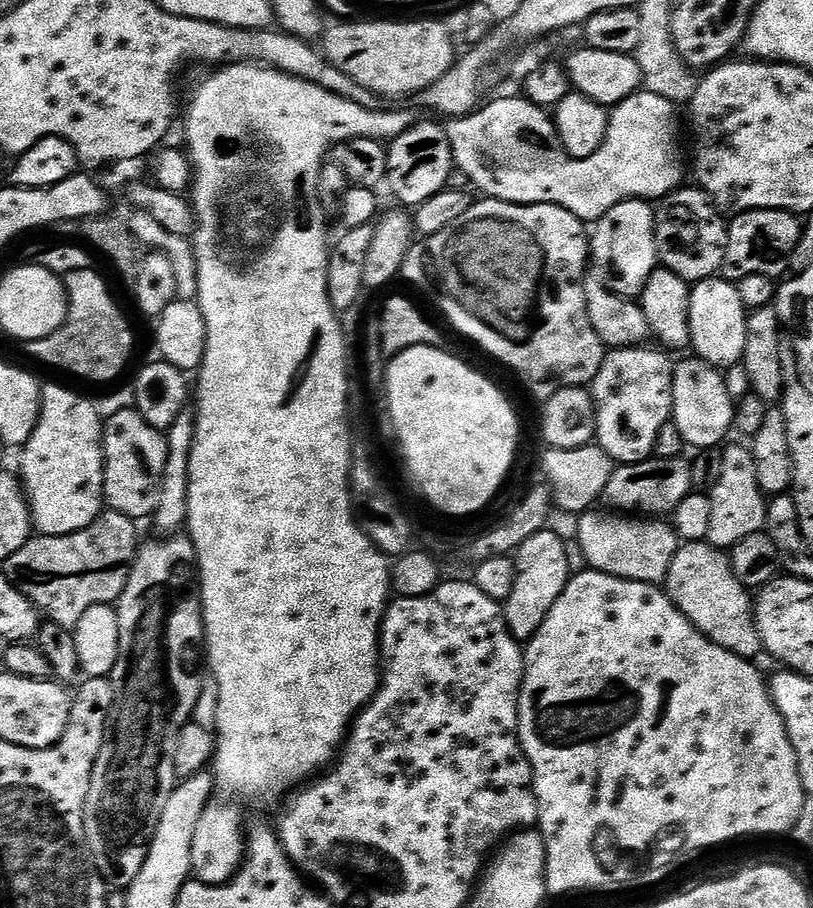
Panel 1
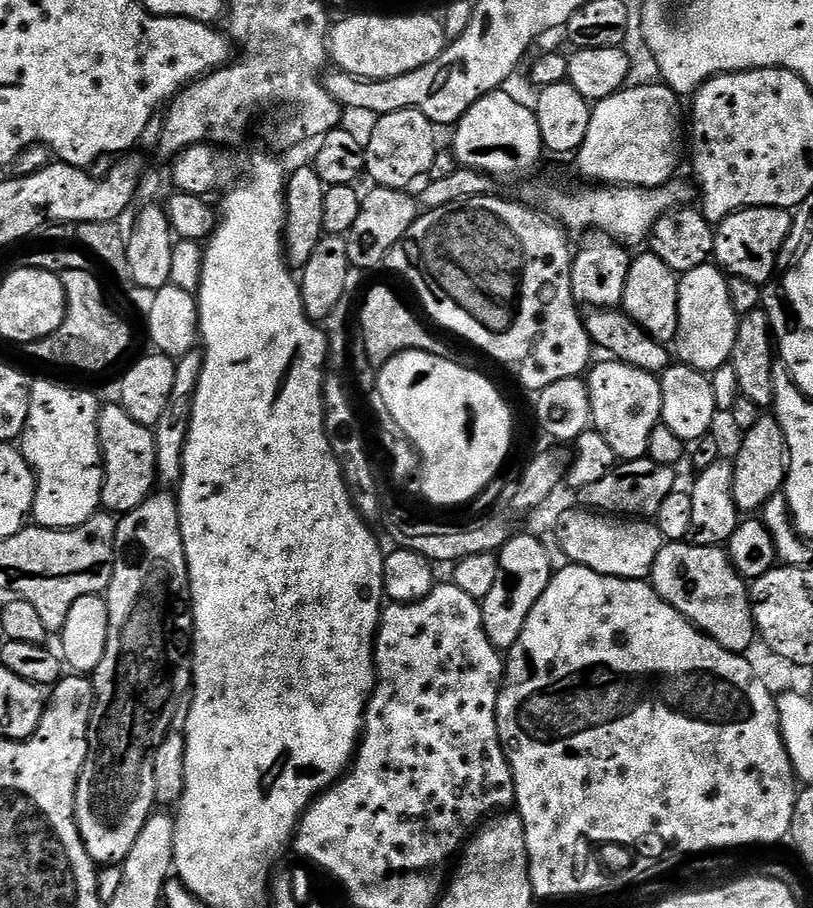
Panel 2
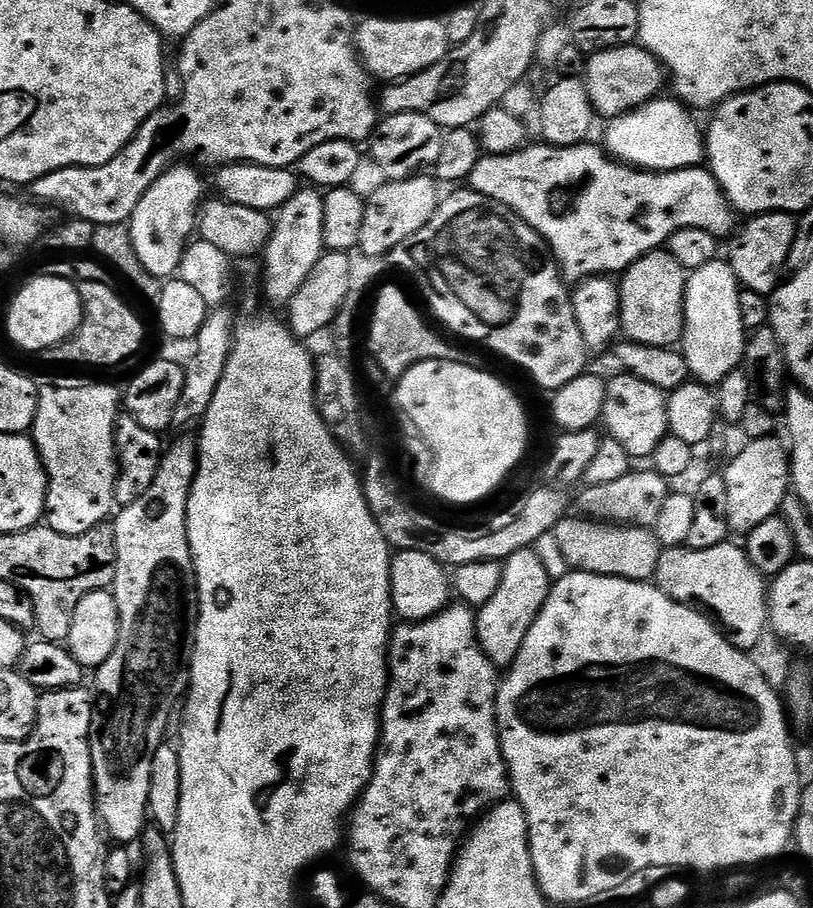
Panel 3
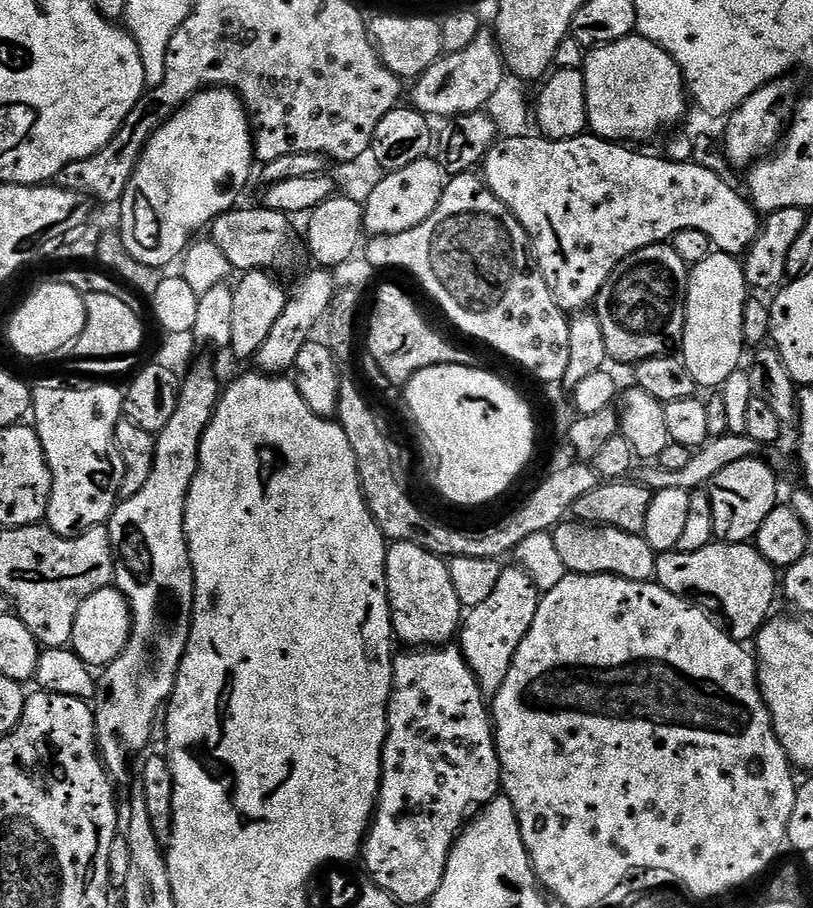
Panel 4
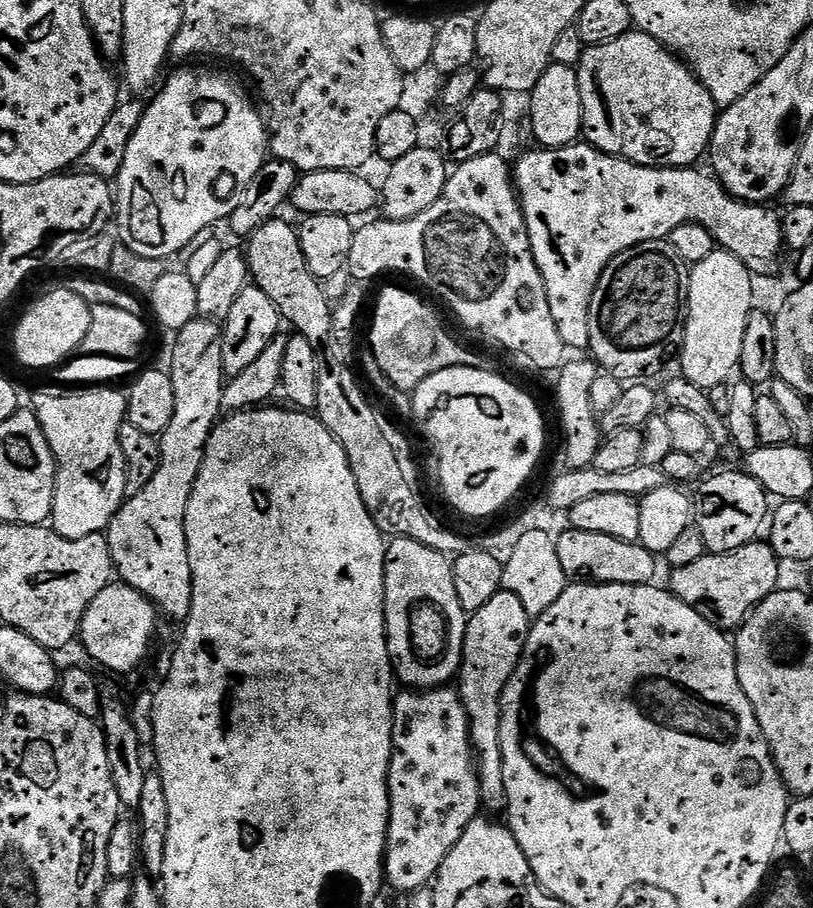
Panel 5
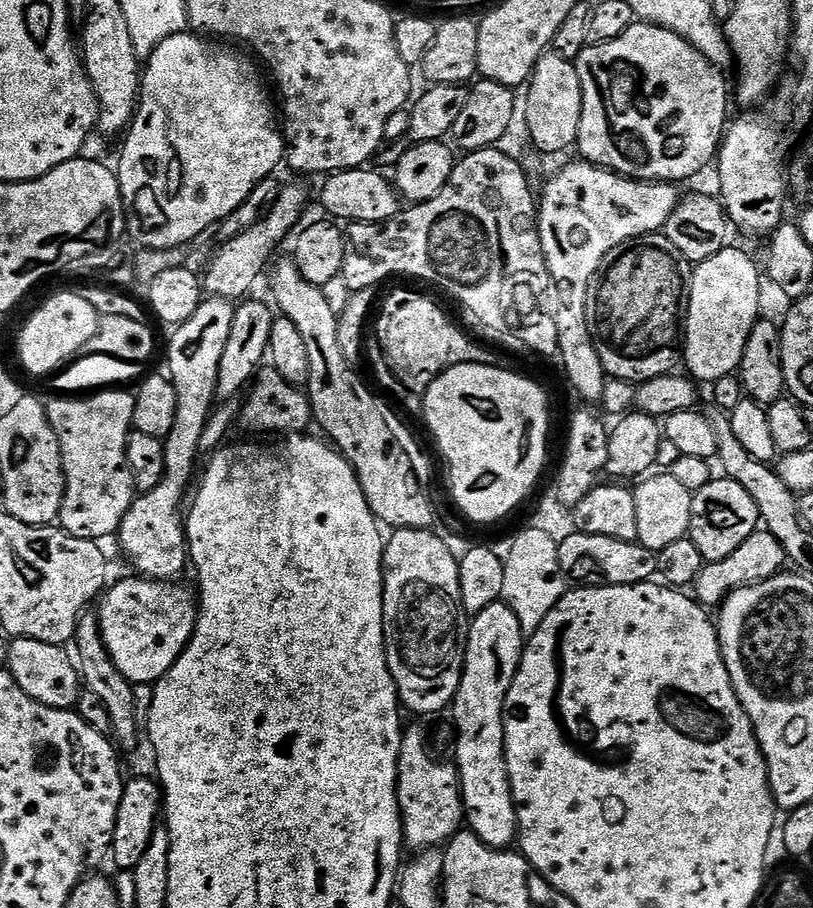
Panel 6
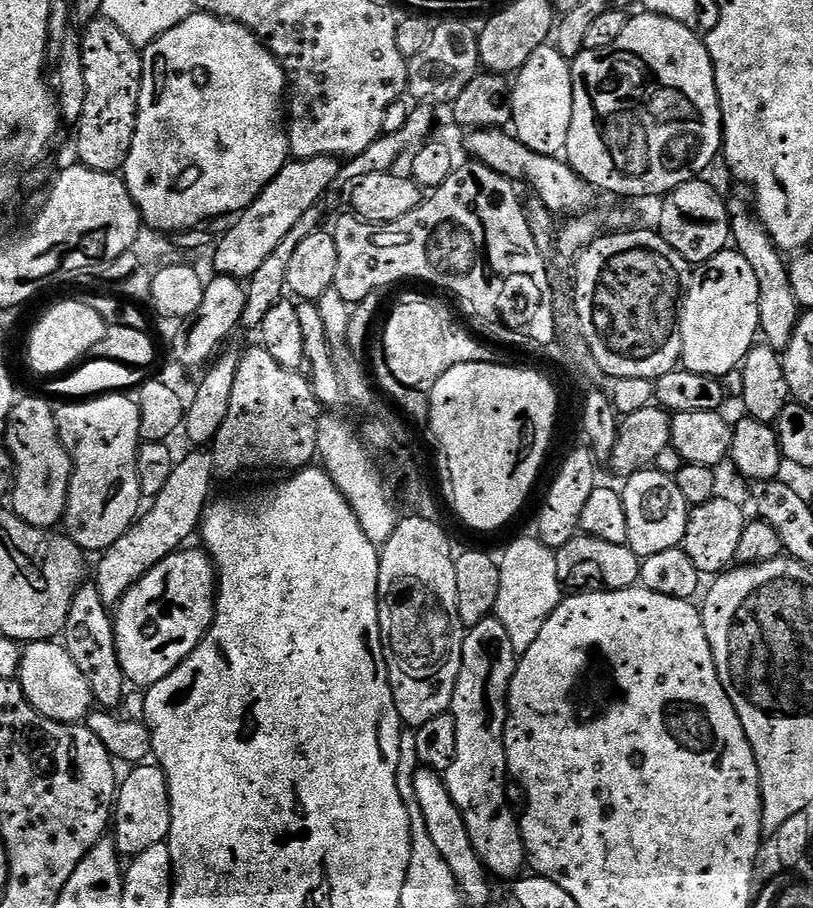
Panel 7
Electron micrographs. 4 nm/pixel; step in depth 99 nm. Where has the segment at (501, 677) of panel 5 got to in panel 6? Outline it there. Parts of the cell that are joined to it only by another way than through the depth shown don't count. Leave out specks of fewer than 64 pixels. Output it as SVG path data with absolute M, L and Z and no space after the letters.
M497 602L486 606L486 610L482 610L479 614L471 617L470 623L466 628L466 639L463 641L464 650L464 669L462 670L462 678L460 685L456 691L456 698L450 705L450 713L456 719L456 757L454 763L456 772L460 775L460 796L464 800L464 818L467 827L483 842L485 846L493 850L508 850L517 843L518 829L516 827L516 804L512 800L512 787L510 786L510 778L508 777L508 767L506 766L506 754L504 753L504 703L506 702L506 694L510 690L510 686L516 677L516 671L520 665L520 659L524 653L526 643L526 635L522 626L519 625L518 618L515 617L514 610L505 602Z

